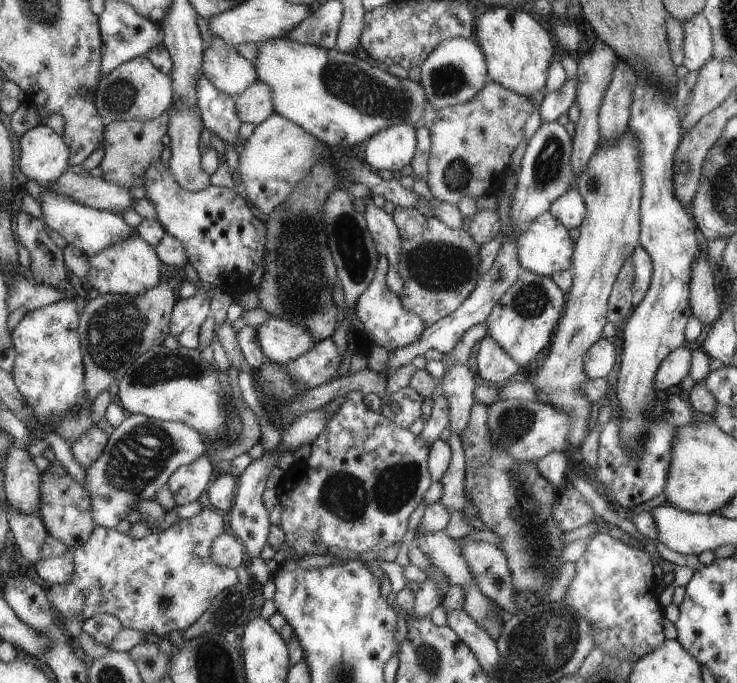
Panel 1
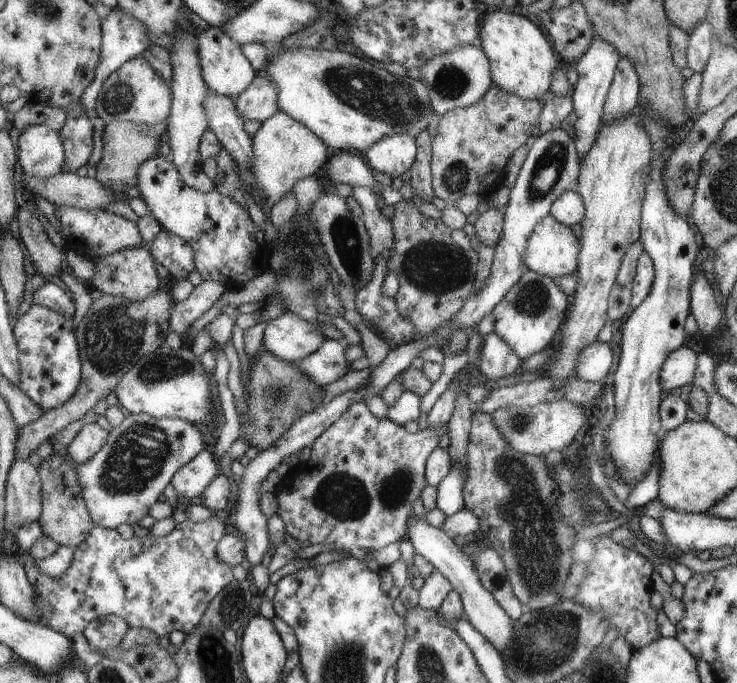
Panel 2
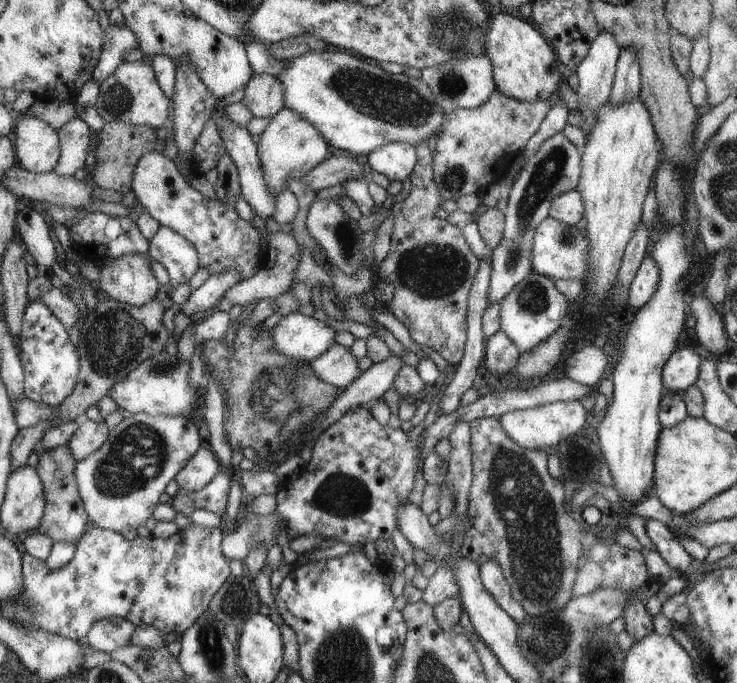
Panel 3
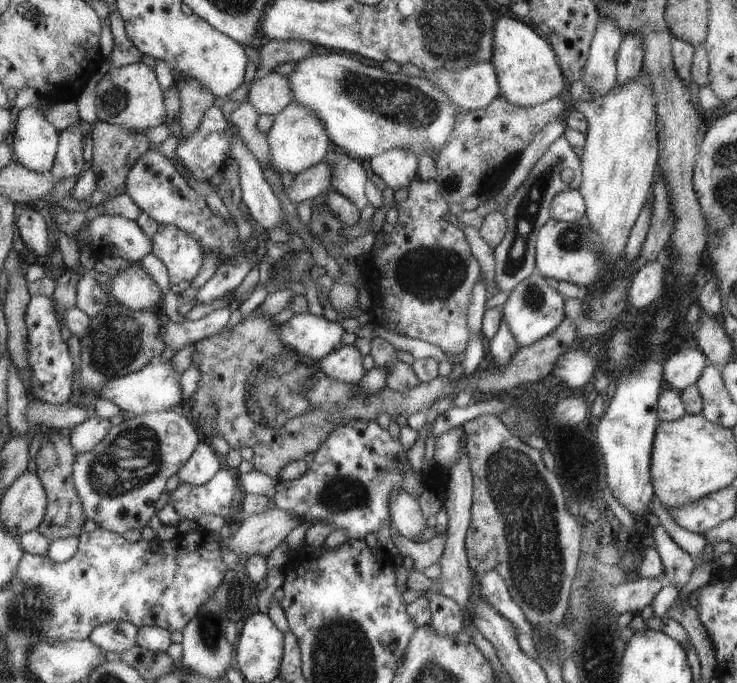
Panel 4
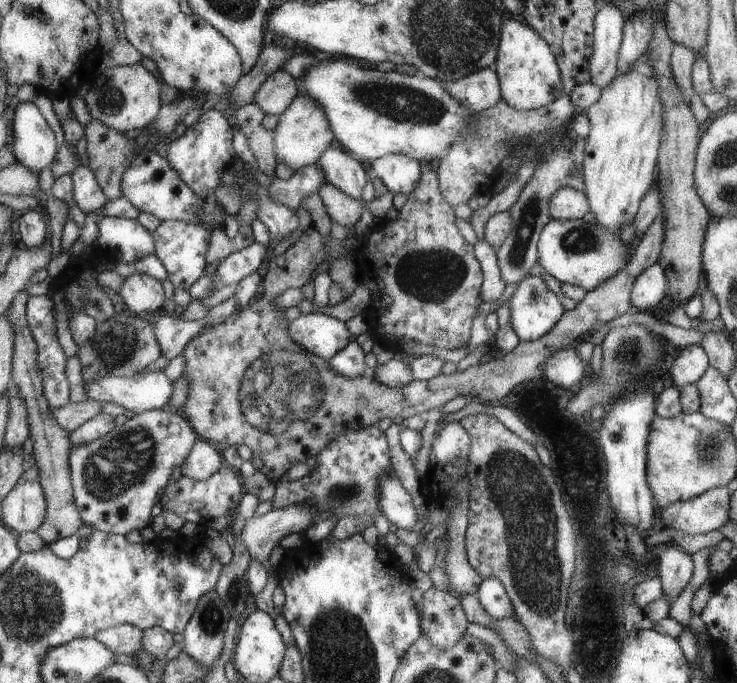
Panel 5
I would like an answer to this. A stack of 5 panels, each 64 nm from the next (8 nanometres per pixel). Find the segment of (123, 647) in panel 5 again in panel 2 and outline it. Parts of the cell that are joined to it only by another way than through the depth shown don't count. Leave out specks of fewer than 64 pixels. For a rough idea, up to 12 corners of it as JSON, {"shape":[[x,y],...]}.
{"shape":[[97,616],[83,628],[97,650],[116,648],[126,635],[119,616]]}

